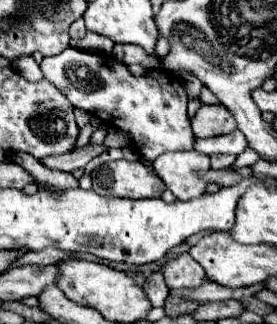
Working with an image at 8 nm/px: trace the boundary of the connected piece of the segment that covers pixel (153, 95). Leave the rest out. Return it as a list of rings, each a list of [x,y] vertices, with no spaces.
[[[65,48],[61,54],[57,56],[49,56],[43,58],[43,62],[39,64],[43,76],[55,84],[65,96],[69,96],[69,102],[73,104],[73,108],[81,108],[97,118],[101,118],[103,122],[123,130],[131,142],[139,148],[135,148],[147,162],[153,162],[159,154],[163,152],[175,152],[175,150],[193,150],[193,142],[195,136],[189,128],[187,122],[187,94],[183,92],[181,82],[167,72],[161,70],[149,70],[145,76],[133,76],[125,64],[117,62],[113,56],[103,56],[103,54],[95,54],[95,52],[83,52],[77,48]]]

